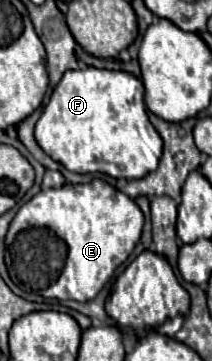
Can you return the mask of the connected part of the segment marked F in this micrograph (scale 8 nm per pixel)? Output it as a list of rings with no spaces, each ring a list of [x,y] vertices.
[[[87,66],[83,70],[67,70],[61,82],[55,86],[49,104],[45,106],[41,118],[35,124],[35,138],[37,144],[49,154],[55,162],[61,162],[67,170],[77,174],[93,174],[103,172],[113,178],[143,178],[149,172],[157,170],[163,140],[159,132],[149,122],[145,110],[145,86],[141,78],[125,70],[101,70]]]

